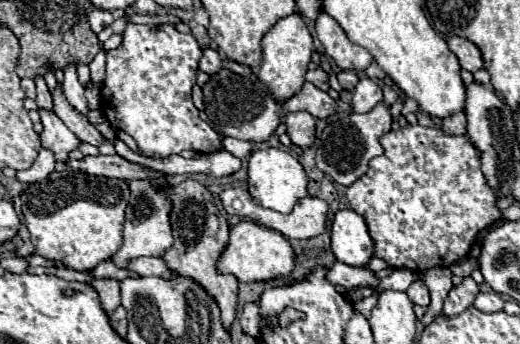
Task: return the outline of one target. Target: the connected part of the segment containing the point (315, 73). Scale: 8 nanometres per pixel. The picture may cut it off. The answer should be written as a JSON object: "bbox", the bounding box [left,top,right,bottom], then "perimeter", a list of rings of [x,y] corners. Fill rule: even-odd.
{"bbox":[306,67,330,91],"perimeter":[[[320,67],[308,71],[308,73],[306,73],[306,81],[314,83],[314,85],[316,85],[318,89],[322,89],[322,91],[328,91],[328,89],[330,89],[330,85],[328,85],[328,73],[322,71]]]}

